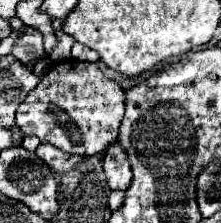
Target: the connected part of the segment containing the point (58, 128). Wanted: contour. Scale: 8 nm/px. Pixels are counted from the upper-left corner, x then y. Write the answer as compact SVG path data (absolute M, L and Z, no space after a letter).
M76 59L54 61L42 73L40 83L32 89L16 111L16 123L26 135L36 135L42 143L50 143L66 153L82 157L102 153L118 139L120 121L124 117L124 89L108 79L96 63Z

